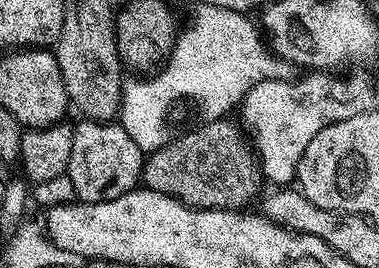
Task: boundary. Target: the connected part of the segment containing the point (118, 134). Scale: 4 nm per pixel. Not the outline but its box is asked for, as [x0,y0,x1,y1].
[67,119,146,204]

